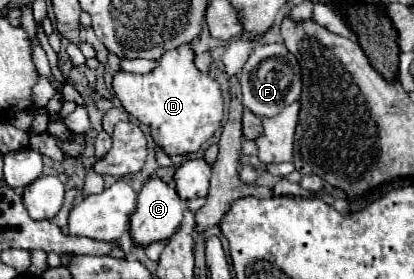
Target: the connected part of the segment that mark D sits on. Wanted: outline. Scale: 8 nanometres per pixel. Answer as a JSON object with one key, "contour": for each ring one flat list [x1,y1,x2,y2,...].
{"contour":[[180,45,178,49,164,53,156,61,152,73,134,75,118,71,112,79,114,95,120,99,122,107,142,125,150,127,152,139,164,147,168,155,196,153,222,123,224,101,220,83,202,73,194,65,194,57,196,53,190,45]]}

